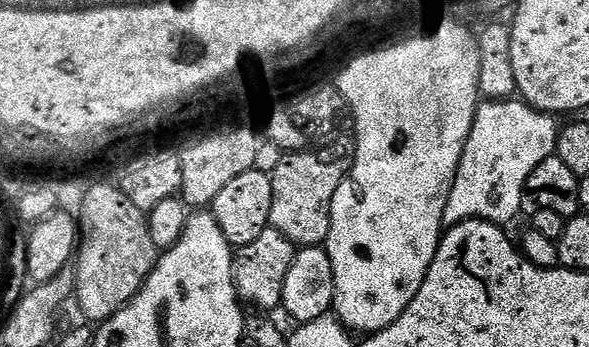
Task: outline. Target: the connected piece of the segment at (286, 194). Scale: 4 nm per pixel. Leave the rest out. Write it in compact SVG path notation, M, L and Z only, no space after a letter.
M308 149L284 154L275 171L270 172L273 181L273 209L269 225L295 244L296 248L323 247L331 228L331 206L337 186L335 163L315 153Z

